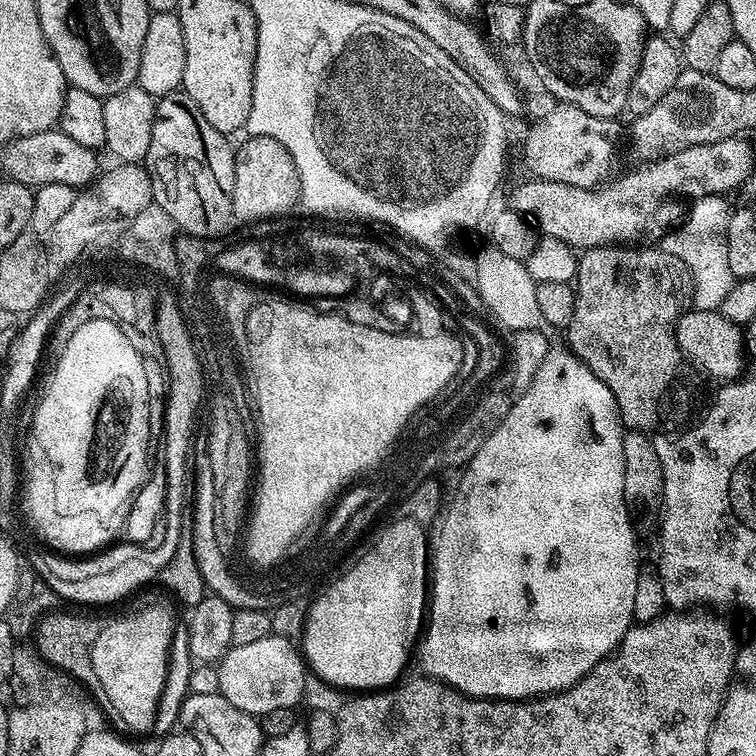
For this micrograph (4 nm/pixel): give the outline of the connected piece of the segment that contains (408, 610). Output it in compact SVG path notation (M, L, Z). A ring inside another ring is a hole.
M401 518L394 520L376 545L336 585L325 587L312 609L307 609L303 659L336 688L384 690L395 685L425 627L430 536L422 526L411 528Z

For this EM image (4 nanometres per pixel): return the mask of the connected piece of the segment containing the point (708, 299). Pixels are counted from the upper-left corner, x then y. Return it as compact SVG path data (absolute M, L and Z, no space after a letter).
M702 196L688 212L688 217L662 240L666 254L674 254L686 266L690 281L690 300L701 312L719 309L720 303L730 294L734 277L726 258L726 226L730 215L724 196Z

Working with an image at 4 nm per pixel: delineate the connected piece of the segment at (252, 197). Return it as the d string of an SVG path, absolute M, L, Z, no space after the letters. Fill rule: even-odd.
M248 136L235 149L232 214L237 221L280 218L300 199L300 175L282 142L269 136Z

